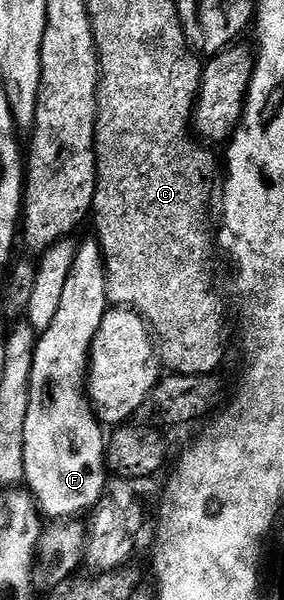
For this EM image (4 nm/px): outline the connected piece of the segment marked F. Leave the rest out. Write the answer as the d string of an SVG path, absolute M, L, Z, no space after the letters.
M90 238L77 245L77 252L74 261L72 262L71 272L67 276L67 282L64 285L64 292L61 295L60 306L56 313L56 318L53 319L52 324L48 326L46 332L41 333L37 337L37 344L34 347L34 365L31 370L31 400L28 406L27 418L24 421L24 474L25 487L29 495L33 496L37 507L40 509L43 517L49 518L51 521L69 521L71 518L78 518L82 515L81 512L86 512L89 508L97 509L102 503L102 495L106 492L106 468L108 469L108 440L102 431L103 425L100 423L89 399L87 393L84 391L84 381L88 376L88 365L90 362L90 348L94 345L96 334L100 330L100 322L104 322L108 311L108 301L106 298L106 261L102 259L102 250L98 246L97 239Z

